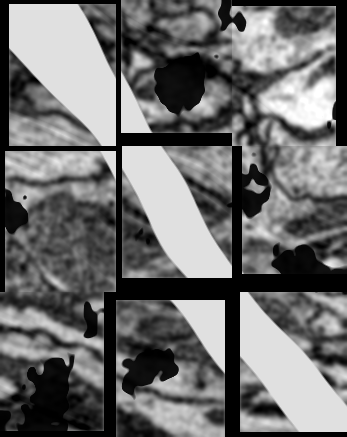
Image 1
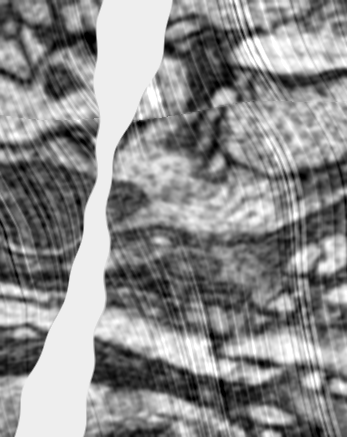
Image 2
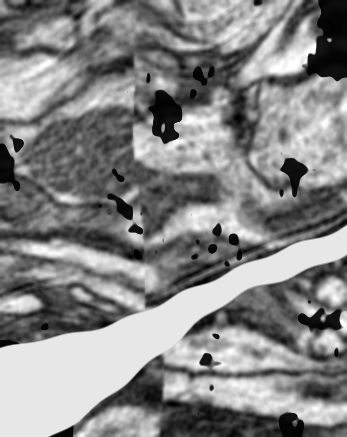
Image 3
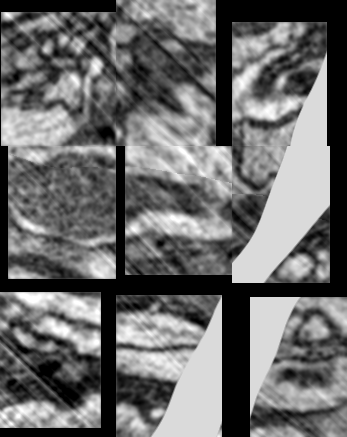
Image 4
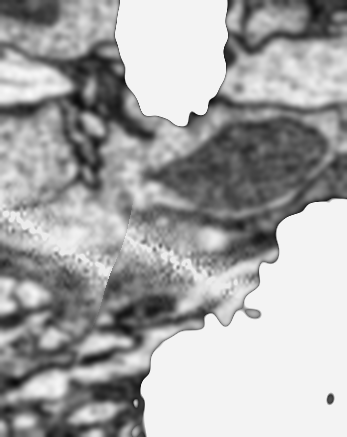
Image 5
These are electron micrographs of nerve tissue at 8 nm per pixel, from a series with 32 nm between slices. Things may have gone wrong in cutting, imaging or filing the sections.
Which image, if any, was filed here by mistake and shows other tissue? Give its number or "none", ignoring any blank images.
none

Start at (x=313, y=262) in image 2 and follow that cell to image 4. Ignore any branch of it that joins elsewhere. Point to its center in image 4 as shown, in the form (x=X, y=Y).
(x=296, y=266)

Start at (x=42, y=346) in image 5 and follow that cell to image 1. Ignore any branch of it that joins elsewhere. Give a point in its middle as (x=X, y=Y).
(x=328, y=325)

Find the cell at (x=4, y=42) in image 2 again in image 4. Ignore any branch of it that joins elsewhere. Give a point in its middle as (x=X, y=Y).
(x=70, y=88)

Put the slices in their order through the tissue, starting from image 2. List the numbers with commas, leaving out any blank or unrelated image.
2, 5, 1, 3, 4

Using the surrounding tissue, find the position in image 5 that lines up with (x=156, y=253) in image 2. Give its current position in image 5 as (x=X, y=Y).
(x=167, y=236)

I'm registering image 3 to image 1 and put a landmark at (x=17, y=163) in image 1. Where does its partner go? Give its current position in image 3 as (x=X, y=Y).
(x=0, y=107)

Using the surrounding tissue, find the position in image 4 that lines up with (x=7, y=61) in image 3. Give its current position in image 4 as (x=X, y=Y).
(x=32, y=111)

